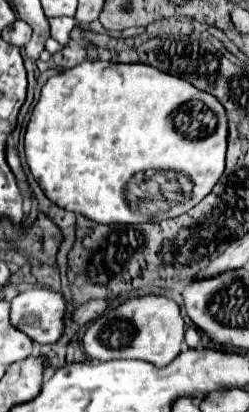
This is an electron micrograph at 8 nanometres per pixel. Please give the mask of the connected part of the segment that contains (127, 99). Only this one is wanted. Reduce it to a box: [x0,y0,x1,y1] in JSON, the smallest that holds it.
[24,61,228,223]

